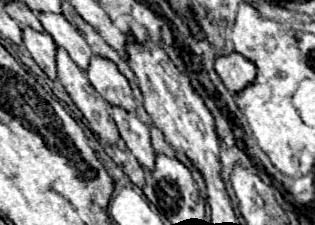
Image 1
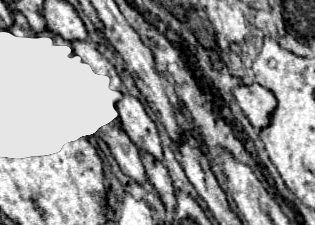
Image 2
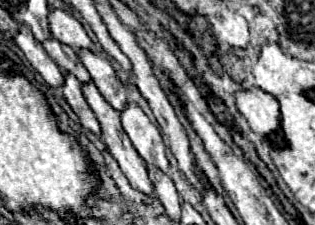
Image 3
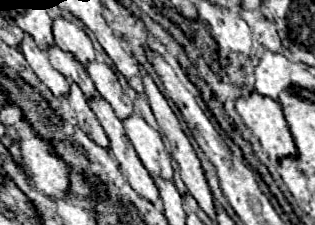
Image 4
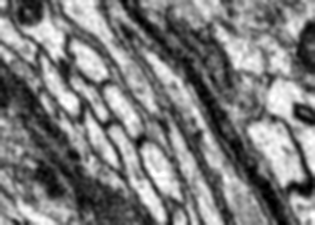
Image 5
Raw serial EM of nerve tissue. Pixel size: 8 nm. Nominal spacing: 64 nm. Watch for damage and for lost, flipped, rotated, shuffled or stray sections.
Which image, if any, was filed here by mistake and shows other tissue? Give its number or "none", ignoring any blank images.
none

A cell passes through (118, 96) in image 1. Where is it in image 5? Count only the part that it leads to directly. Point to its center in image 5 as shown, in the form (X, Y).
(156, 164)

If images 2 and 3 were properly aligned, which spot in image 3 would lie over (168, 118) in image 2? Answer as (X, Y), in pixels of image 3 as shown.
(168, 118)

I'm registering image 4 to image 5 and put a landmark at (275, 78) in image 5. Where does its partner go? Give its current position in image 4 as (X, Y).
(265, 60)

